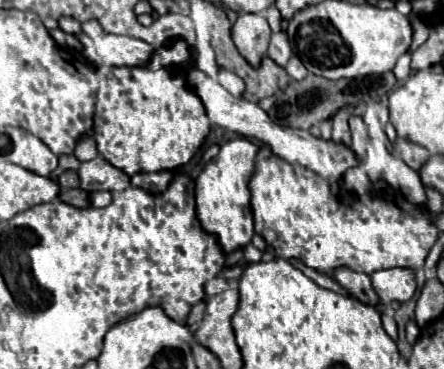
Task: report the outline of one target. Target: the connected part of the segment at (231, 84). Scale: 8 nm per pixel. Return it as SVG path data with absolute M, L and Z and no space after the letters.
M221 69L217 81L219 81L231 95L243 97L243 93L245 93L245 81L243 81L241 77L237 77L235 73L231 73L231 71L227 71L227 69Z

